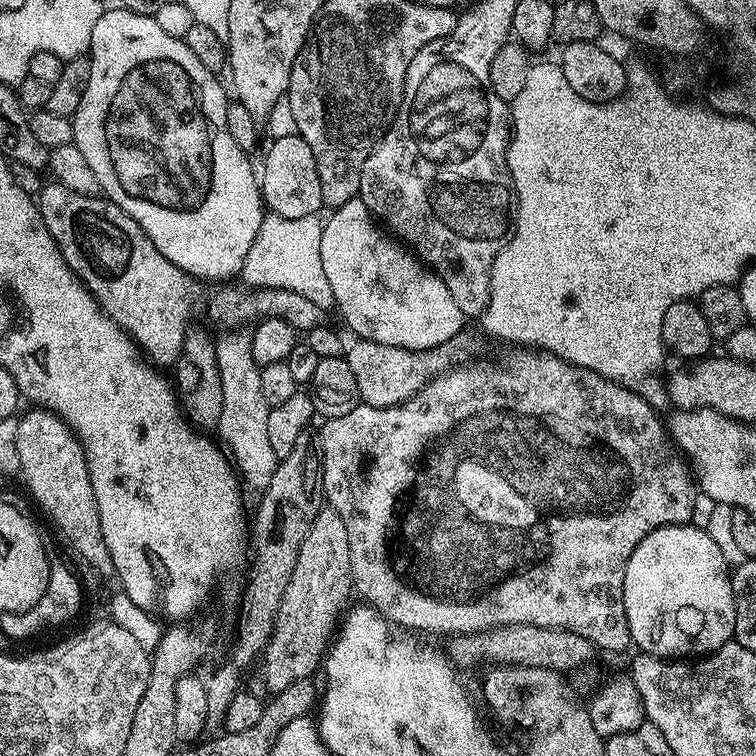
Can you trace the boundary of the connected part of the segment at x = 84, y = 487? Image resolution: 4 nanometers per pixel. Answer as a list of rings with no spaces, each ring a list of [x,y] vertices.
[[[39,406],[18,419],[18,458],[20,472],[32,491],[32,496],[44,507],[44,512],[56,523],[56,528],[68,539],[68,544],[93,568],[111,577],[112,559],[102,538],[102,522],[98,514],[98,502],[94,498],[94,486],[90,480],[88,459],[79,436],[56,413]]]

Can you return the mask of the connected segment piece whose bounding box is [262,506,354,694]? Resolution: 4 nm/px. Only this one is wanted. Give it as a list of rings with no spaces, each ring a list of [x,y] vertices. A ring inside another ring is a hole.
[[[325,506],[314,522],[310,522],[306,538],[302,538],[298,562],[294,562],[294,574],[290,574],[286,594],[282,594],[282,602],[278,606],[272,637],[262,653],[264,680],[268,683],[269,693],[275,694],[286,690],[286,686],[294,682],[308,680],[315,668],[317,671],[337,627],[340,610],[353,592],[346,522],[342,522],[342,514],[338,514],[338,510]]]

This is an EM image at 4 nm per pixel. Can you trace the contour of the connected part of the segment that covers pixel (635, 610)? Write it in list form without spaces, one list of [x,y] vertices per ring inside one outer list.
[[[688,524],[659,528],[638,542],[634,554],[630,554],[630,562],[626,562],[624,605],[633,645],[650,656],[703,658],[733,639],[736,631],[730,566],[722,558],[722,550],[718,550],[718,545],[707,530]]]

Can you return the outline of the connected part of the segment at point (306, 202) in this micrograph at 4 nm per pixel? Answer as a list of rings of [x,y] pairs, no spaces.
[[[300,135],[273,139],[264,156],[264,169],[258,172],[260,194],[264,198],[267,211],[282,218],[306,218],[315,216],[325,207],[322,198],[322,182],[318,178],[318,166],[310,146]]]

